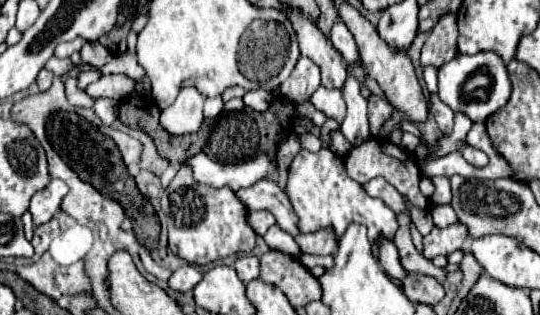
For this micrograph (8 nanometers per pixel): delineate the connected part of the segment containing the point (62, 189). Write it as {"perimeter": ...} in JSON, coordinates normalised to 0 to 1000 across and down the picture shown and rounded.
{"perimeter":[[[94,568],[94,581],[83,600],[69,606],[61,619],[57,657],[54,657],[54,670],[61,683],[61,708],[65,714],[87,708],[102,683],[102,670],[109,663],[113,632],[124,619],[124,606],[128,600],[113,568]]]}

